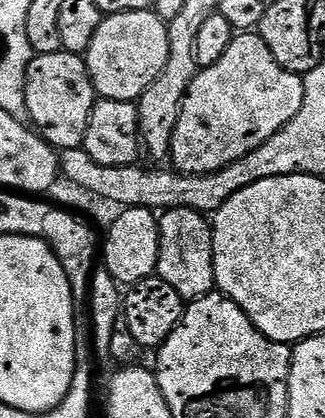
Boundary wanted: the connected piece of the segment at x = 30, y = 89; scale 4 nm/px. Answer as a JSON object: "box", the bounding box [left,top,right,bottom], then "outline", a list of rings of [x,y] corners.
{"box":[25,49,94,152],"outline":[[[64,49],[55,53],[33,56],[25,74],[25,110],[32,126],[39,132],[41,138],[47,140],[58,152],[75,149],[84,144],[94,102],[93,82],[89,76],[89,67],[82,56],[73,55]]]}

